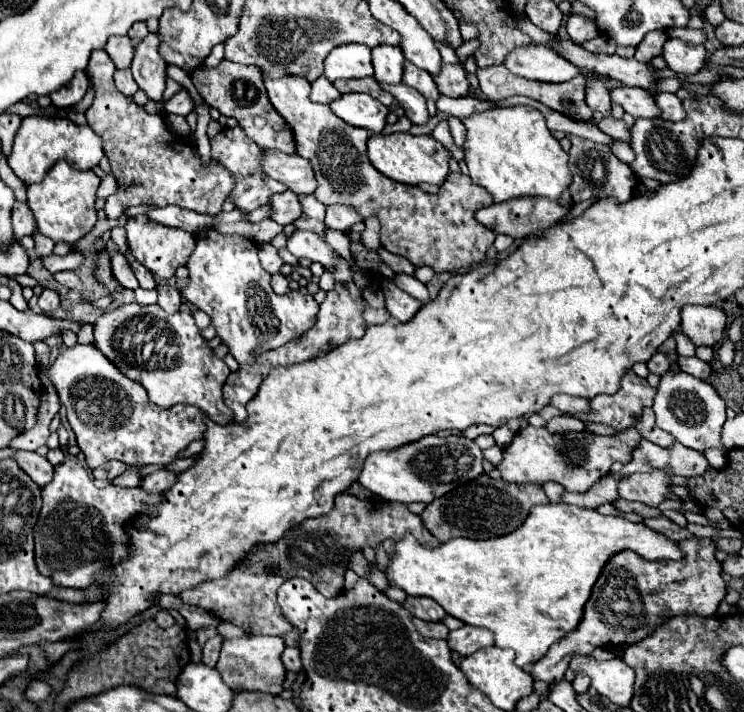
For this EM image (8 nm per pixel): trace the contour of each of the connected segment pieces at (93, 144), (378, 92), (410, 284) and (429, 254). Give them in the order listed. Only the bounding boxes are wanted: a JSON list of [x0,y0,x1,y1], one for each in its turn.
[[8,116,102,184],[334,76,394,106],[392,274,430,304],[264,76,496,274]]

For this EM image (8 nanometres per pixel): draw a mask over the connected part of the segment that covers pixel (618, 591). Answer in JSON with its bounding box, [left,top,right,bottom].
[530,538,726,684]

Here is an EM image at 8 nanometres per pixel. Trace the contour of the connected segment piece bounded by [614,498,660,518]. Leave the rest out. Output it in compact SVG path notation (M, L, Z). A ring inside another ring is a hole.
M618 498L616 502L614 502L614 506L620 510L620 512L636 512L636 514L640 514L640 516L658 516L660 514L660 510L658 508L646 508L646 506L642 506L640 502L628 502L628 500L624 500L624 498Z

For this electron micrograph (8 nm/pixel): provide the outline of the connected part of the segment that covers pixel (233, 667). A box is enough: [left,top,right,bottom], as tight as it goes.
[216,636,286,694]

